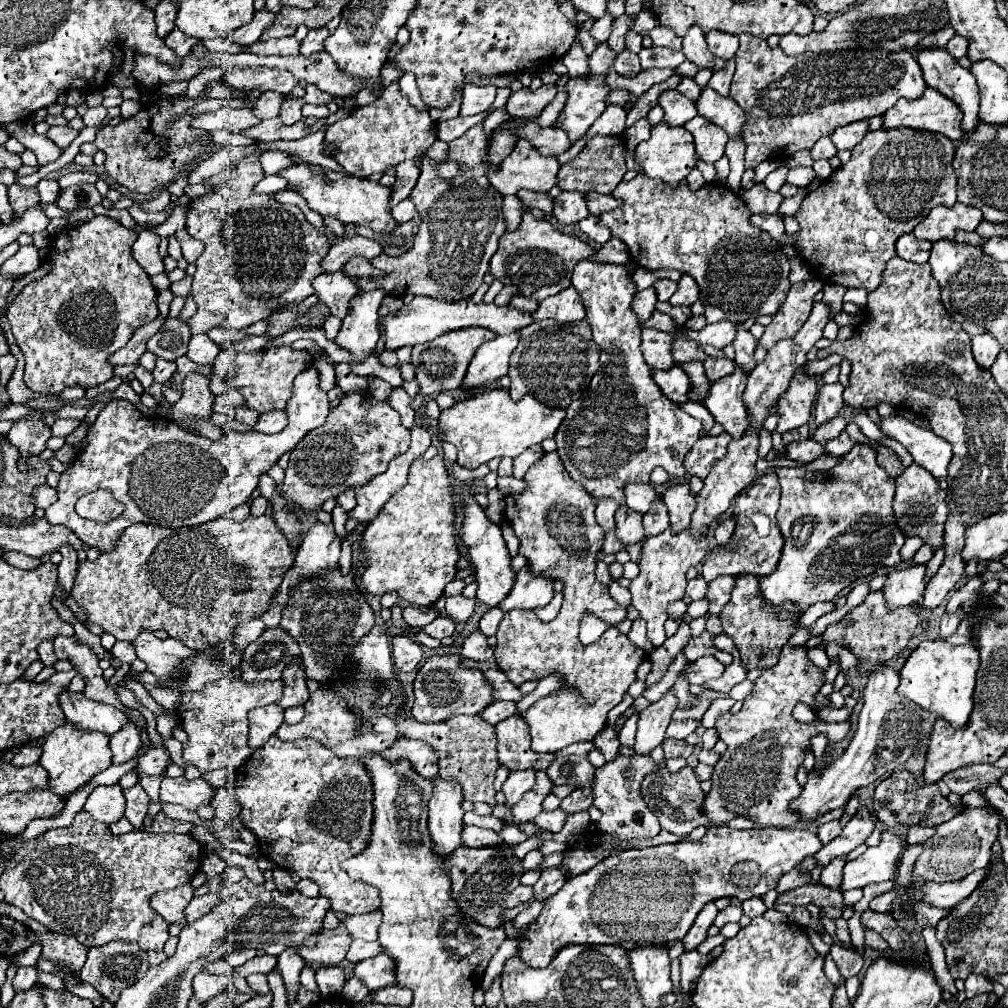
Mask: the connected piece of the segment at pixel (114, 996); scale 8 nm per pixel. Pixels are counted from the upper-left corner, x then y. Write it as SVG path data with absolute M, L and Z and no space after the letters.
M111 942L99 948L91 948L85 966L81 968L81 980L89 982L97 988L97 992L107 998L111 1004L115 1004L119 1000L119 994L123 988L135 984L135 980L139 980L145 972L149 970L149 960L147 960L147 952L139 950L137 944L131 942Z

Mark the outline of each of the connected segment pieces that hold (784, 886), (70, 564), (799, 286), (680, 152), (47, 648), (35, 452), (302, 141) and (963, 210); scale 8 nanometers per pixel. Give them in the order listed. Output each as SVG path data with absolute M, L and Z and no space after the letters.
M793 868L793 870L787 872L785 876L781 876L781 880L779 880L779 884L777 884L775 890L777 890L779 894L783 894L783 892L789 892L789 890L799 888L799 886L805 884L805 882L811 882L811 880L809 880L809 874L799 876L799 874L797 874L797 868Z
M63 544L59 548L59 552L63 556L61 564L57 566L57 570L59 570L59 582L69 592L71 586L73 586L73 580L75 580L75 572L77 572L77 552L69 544Z
M815 278L793 284L787 294L787 300L779 308L779 312L773 316L773 322L765 326L765 332L759 344L765 348L771 348L775 342L787 336L793 336L809 318L809 312L813 308L813 298L821 288L823 288L823 282Z
M661 122L661 124L653 126L651 138L637 146L635 162L643 166L643 170L649 178L661 178L663 182L667 182L675 188L697 166L697 152L695 152L695 144L693 144L693 136L681 126L679 128L667 128L667 124Z
M43 642L41 646L39 646L39 660L45 664L45 666L53 666L55 662L57 662L57 656L55 656L55 652L53 652L53 642Z
M19 420L11 426L7 440L19 450L19 468L25 470L31 456L39 456L47 448L51 428L43 420Z
M339 110L337 114L331 114L331 116L323 122L323 126L321 126L319 132L309 134L309 136L305 136L305 138L299 138L299 140L295 140L295 142L283 142L283 140L269 142L267 148L271 148L271 150L281 150L281 152L285 152L285 154L299 156L303 162L317 164L317 166L321 166L321 168L327 168L327 170L333 170L333 172L346 174L335 160L331 160L331 156L325 156L325 154L321 152L323 138L325 138L325 132L323 132L323 130L325 130L329 124L333 124L335 118L341 118L341 116L343 116L343 112Z
M957 202L953 208L943 208L943 206L933 208L929 216L915 226L913 234L919 240L929 240L929 242L951 240L953 242L957 230L973 232L981 220L983 220L983 214L977 208Z

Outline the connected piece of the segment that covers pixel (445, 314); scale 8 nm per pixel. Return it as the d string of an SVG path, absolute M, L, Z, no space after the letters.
M415 296L411 304L405 304L399 312L393 312L385 318L385 336L387 336L387 350L397 350L401 346L415 346L427 340L435 340L437 336L461 330L469 326L489 328L495 334L511 334L521 330L533 322L529 312L521 312L513 306L495 306L495 304L475 304L473 300L459 300L459 302L443 302L429 296Z

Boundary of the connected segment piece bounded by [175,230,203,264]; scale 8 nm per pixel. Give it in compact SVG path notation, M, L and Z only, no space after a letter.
M177 230L177 232L175 232L175 236L177 236L179 244L181 244L183 258L185 258L189 264L193 264L193 262L201 256L201 252L203 252L203 244L201 244L199 240L191 238L185 230Z

